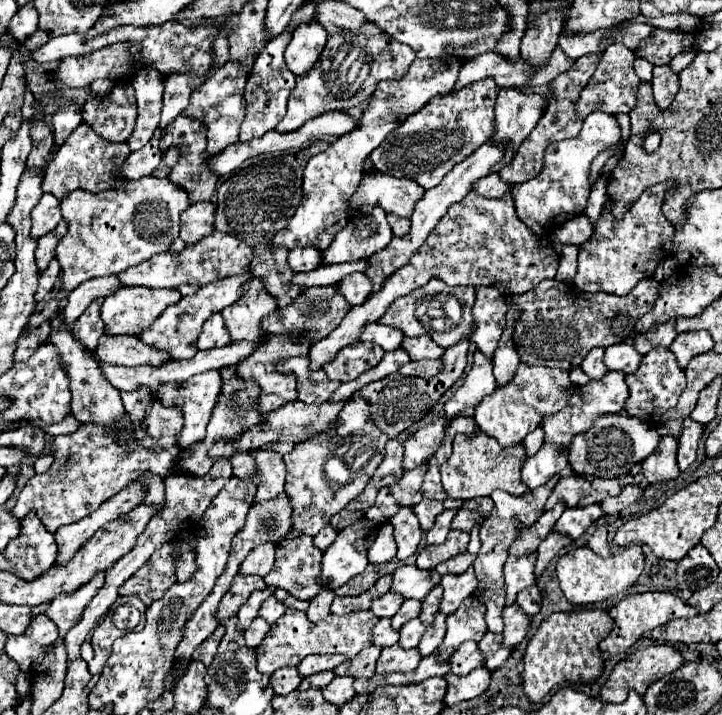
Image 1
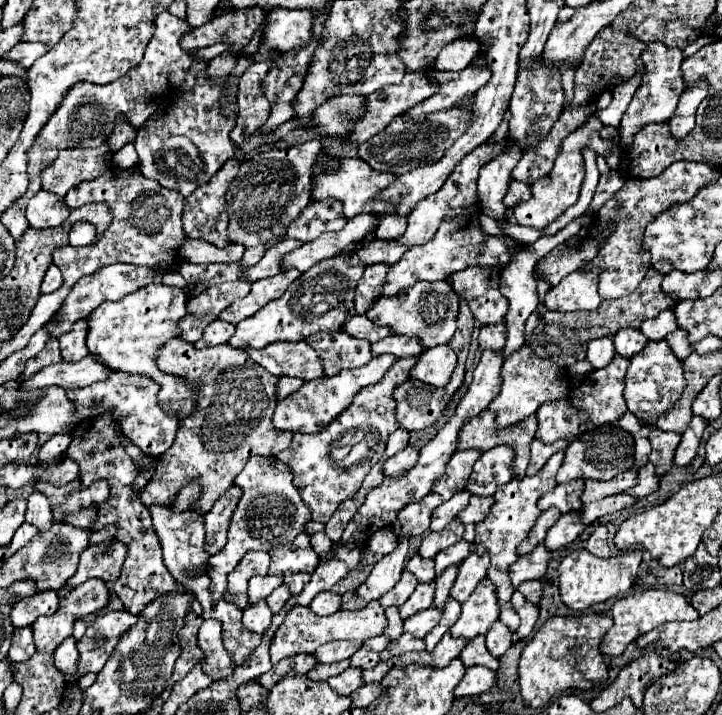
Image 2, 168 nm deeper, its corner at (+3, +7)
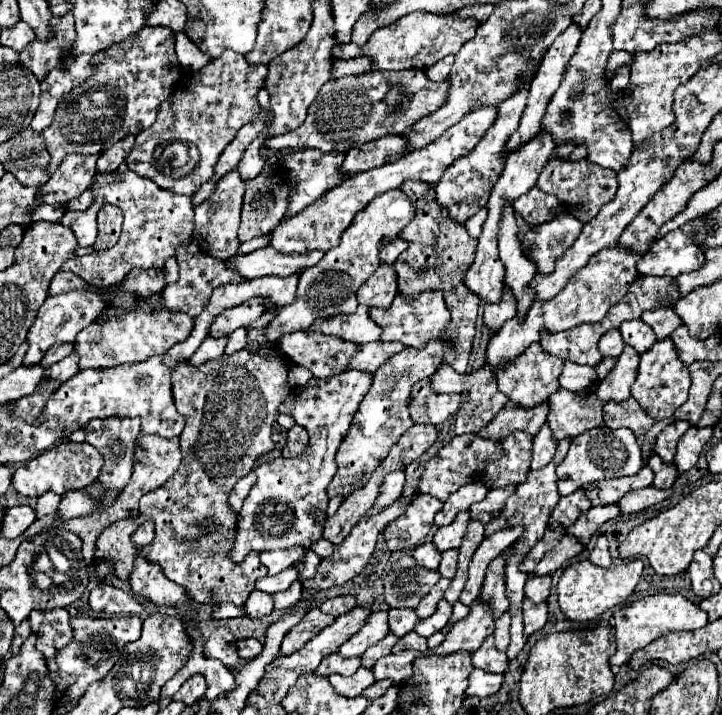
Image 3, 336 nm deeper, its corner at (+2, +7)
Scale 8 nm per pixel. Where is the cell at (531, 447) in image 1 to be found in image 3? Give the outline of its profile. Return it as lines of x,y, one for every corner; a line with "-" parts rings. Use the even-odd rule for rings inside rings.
597,384
589,386
589,388
583,388
581,392
569,392
569,390
563,390
559,388
557,392
553,392
553,396
549,396
549,416
547,416
547,422
553,430
553,436
557,440
561,438
575,438
591,428
597,428
603,424
603,416
601,416
601,410
603,410
603,404
601,400
597,400

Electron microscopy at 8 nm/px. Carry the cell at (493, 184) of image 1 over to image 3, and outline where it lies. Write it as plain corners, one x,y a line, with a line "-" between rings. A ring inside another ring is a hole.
531,188
525,196
515,200
513,208
517,214
525,218
529,228
535,228
557,216
557,210
561,208
561,200
557,200
557,196
553,194
541,192
539,188

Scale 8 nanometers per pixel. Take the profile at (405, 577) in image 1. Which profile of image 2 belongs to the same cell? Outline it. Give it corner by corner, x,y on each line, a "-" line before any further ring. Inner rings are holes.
414,554
408,562
406,562
406,570
412,572
418,582
432,582
436,578
436,572
434,572
434,560
426,560
422,558
420,554

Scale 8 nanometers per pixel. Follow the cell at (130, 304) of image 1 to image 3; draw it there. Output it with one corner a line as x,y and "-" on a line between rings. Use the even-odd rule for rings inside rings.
161,294
151,296
149,300
141,302
139,310
135,312
115,310
113,316
105,324
93,322
77,334
75,352
79,354
79,370
109,368
109,366
121,366
121,364
147,360
155,354
167,352
173,344
185,340
191,328
193,328
193,320
189,320
189,316
185,316
183,312
165,310

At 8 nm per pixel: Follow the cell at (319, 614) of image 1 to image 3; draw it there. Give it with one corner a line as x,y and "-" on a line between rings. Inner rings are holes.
337,596
337,598
329,598
321,604
321,610
325,614
331,614
331,616
341,616
345,612
351,612
353,608
357,606
357,598
355,596

